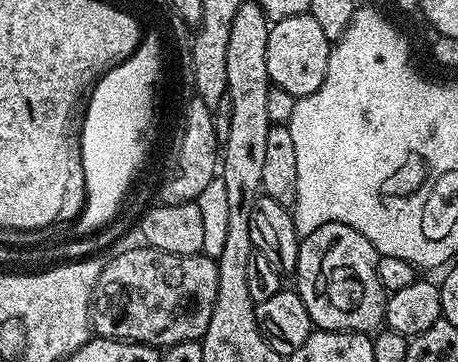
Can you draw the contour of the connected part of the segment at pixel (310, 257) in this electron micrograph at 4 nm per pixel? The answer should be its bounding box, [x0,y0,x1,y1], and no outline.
[296,225,388,333]

